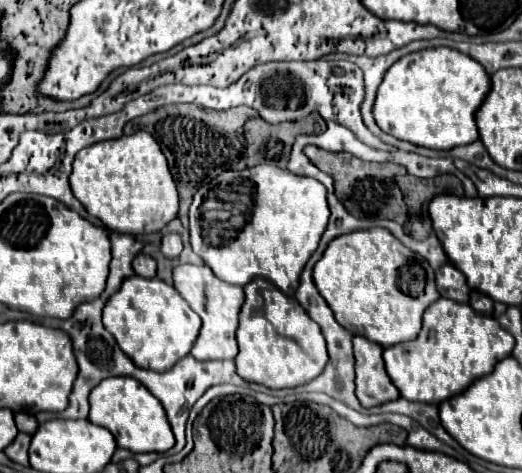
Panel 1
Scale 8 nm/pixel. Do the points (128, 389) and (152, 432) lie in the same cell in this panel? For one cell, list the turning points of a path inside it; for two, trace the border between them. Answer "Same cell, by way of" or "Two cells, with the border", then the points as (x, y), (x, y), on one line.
Same cell, by way of (141, 412)

